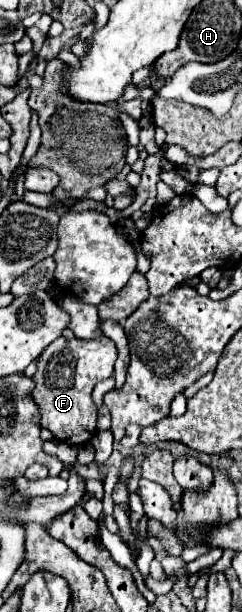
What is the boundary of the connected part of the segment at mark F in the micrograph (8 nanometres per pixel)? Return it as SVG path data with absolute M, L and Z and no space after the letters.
M109 337L99 339L55 339L37 363L33 399L41 411L41 427L49 429L53 437L67 445L83 445L95 435L97 405L91 399L95 383L113 375L113 365L117 361L117 349Z

